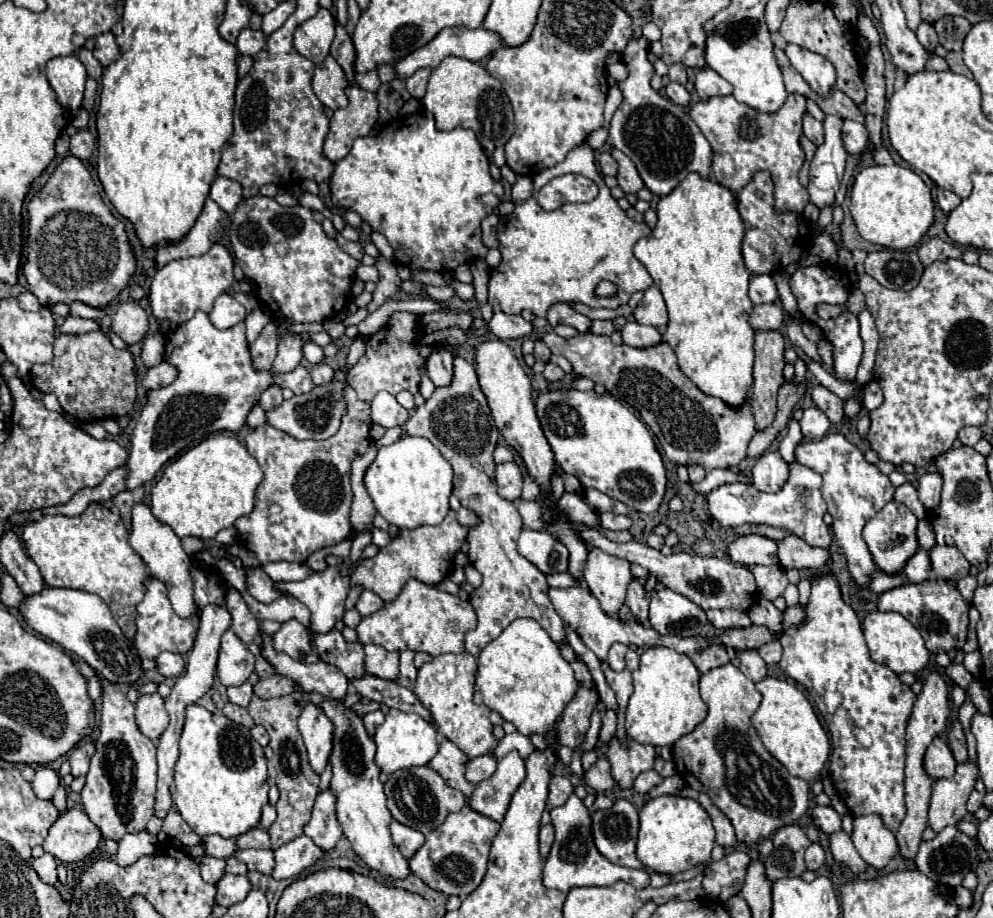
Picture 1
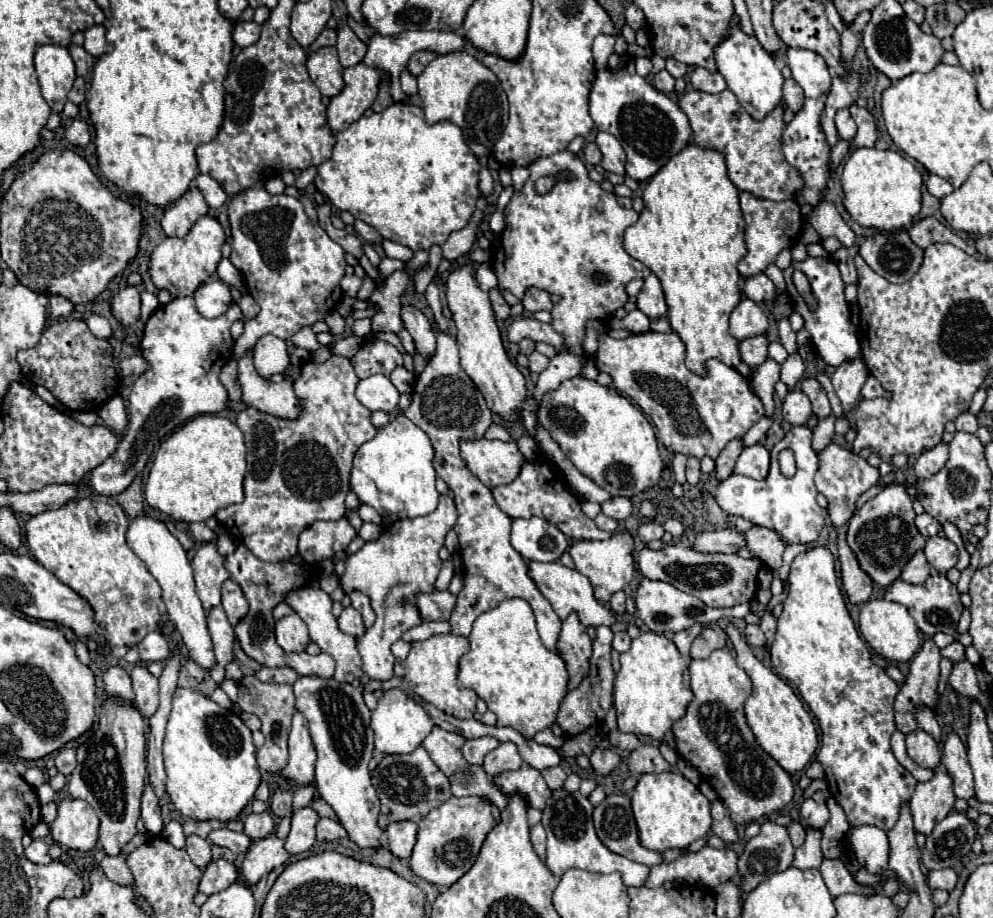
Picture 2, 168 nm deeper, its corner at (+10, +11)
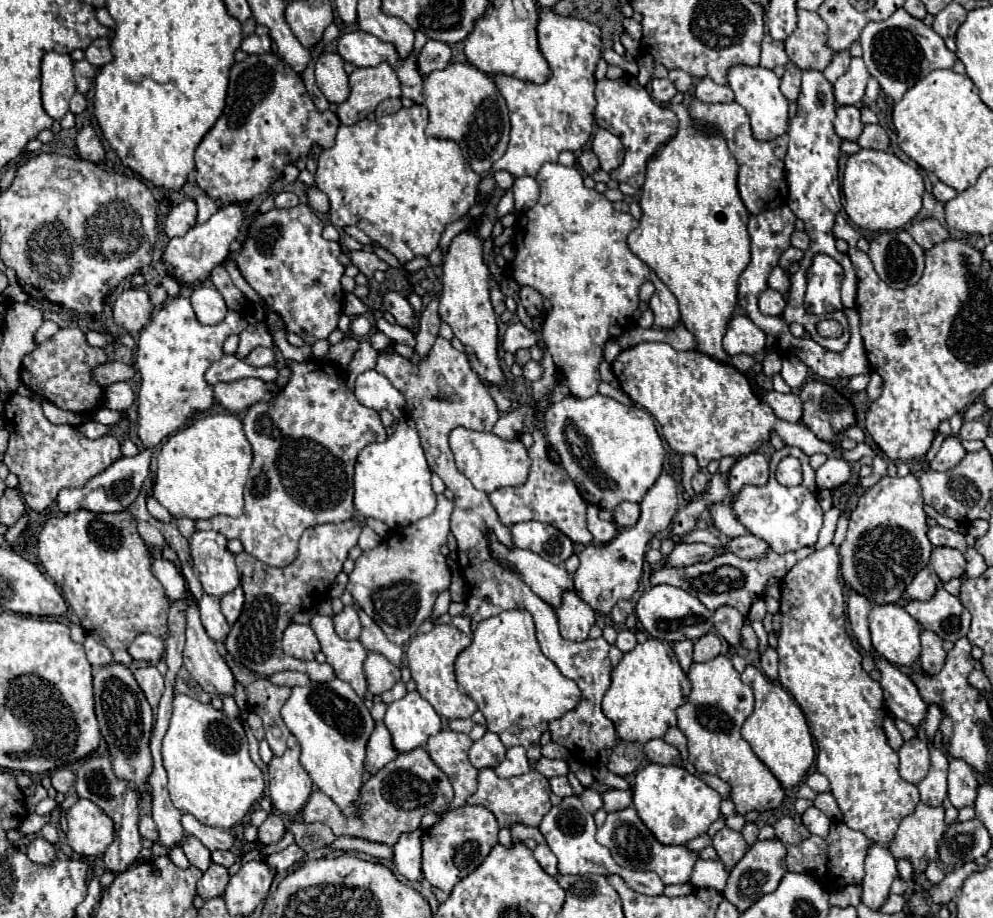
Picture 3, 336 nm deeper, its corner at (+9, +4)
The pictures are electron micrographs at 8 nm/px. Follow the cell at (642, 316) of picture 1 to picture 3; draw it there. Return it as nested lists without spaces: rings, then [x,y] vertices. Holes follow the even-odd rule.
[[[652,273],[650,275],[650,281],[654,283],[656,291],[648,303],[648,307],[652,309],[654,313],[654,325],[656,327],[664,327],[664,329],[670,329],[676,325],[676,321],[680,319],[680,313],[678,313],[678,301],[676,297],[670,293],[670,289]]]

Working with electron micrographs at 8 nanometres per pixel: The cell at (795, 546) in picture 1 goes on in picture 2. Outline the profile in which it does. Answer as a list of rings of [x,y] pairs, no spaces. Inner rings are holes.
[[[753,526],[751,530],[743,532],[743,538],[747,542],[747,550],[759,558],[767,568],[771,570],[779,570],[781,568],[781,556],[787,544],[783,544],[783,540],[779,540],[779,536],[775,536],[775,532],[771,532],[769,528],[761,528],[761,526]]]

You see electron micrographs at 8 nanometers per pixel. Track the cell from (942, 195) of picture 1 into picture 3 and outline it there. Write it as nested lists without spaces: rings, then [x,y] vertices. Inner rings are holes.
[[[936,183],[934,185],[934,197],[940,201],[940,203],[948,203],[950,199],[954,199],[958,193],[952,189],[952,187],[948,187],[948,185],[944,185],[944,183]]]

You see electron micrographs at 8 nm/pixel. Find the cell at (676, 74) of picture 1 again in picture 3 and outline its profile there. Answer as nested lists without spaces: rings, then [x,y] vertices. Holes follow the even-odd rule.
[[[672,69],[670,75],[668,75],[668,79],[670,79],[670,81],[676,85],[676,89],[682,91],[682,93],[686,93],[686,91],[690,89],[690,85],[694,83],[694,81],[692,81],[692,75],[688,75],[688,73],[682,71],[682,69]]]

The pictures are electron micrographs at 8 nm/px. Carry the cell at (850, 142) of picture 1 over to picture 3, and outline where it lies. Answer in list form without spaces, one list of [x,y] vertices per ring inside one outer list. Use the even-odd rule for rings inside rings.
[[[854,105],[838,107],[836,109],[836,119],[834,119],[834,129],[840,139],[846,141],[856,141],[862,131],[862,121],[860,121],[860,109]]]

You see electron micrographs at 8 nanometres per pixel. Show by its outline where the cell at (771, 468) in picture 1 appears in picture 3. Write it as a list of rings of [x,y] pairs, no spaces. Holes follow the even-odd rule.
[[[760,453],[740,457],[730,469],[730,491],[738,493],[744,485],[764,485],[768,481],[768,461]]]

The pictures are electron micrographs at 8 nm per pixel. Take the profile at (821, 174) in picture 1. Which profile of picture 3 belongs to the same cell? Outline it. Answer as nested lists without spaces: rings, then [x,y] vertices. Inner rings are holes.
[[[852,57],[850,69],[848,73],[844,73],[842,77],[838,77],[838,81],[834,83],[834,97],[836,97],[836,105],[844,107],[844,105],[862,105],[864,93],[866,93],[866,81],[868,81],[870,73],[864,65],[862,59]]]

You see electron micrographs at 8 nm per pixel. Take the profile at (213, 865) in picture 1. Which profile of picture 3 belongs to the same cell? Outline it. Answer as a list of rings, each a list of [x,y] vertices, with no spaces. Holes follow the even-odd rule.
[[[188,835],[188,837],[184,839],[184,843],[182,843],[182,849],[184,849],[188,861],[190,861],[196,869],[206,871],[206,869],[210,867],[210,863],[212,863],[212,859],[210,859],[210,851],[208,851],[196,837]]]

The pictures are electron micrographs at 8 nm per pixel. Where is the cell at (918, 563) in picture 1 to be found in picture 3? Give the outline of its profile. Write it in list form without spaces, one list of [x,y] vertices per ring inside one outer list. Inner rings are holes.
[[[924,567],[914,579],[912,583],[906,587],[906,597],[908,599],[916,599],[916,601],[926,601],[934,595],[936,591],[936,579],[930,567]]]

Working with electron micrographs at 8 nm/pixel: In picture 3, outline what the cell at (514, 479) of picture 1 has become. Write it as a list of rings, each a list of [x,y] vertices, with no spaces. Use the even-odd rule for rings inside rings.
[[[458,427],[450,433],[450,449],[454,453],[458,471],[464,473],[472,485],[484,493],[492,493],[500,487],[522,485],[528,477],[530,457],[520,441],[504,441],[492,433],[478,433]]]

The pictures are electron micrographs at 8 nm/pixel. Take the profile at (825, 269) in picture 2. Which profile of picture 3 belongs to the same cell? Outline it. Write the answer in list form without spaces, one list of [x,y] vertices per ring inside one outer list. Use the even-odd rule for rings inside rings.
[[[802,71],[802,93],[798,97],[798,113],[788,125],[788,153],[784,157],[786,163],[786,181],[788,181],[788,207],[794,211],[798,219],[804,221],[806,233],[812,239],[810,249],[804,253],[804,259],[800,261],[800,271],[790,277],[790,299],[784,309],[784,321],[786,323],[800,323],[810,337],[820,343],[828,351],[844,351],[848,345],[848,321],[842,311],[834,311],[824,315],[824,319],[836,319],[842,323],[842,337],[838,339],[824,339],[816,333],[816,315],[808,315],[804,311],[804,283],[808,275],[808,267],[812,265],[812,255],[832,255],[842,267],[844,267],[844,279],[842,279],[842,303],[844,307],[854,307],[856,303],[856,271],[854,265],[850,263],[846,253],[836,251],[834,247],[834,235],[832,235],[832,225],[834,217],[840,211],[840,181],[838,181],[838,155],[840,155],[840,143],[842,139],[834,133],[832,121],[836,115],[836,101],[834,101],[834,91],[828,79],[820,71]]]

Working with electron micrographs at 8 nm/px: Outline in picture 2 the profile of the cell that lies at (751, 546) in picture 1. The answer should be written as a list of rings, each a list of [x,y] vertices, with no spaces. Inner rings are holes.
[[[725,528],[725,530],[713,530],[713,532],[703,532],[695,538],[693,550],[709,554],[709,552],[737,552],[737,548],[743,548],[743,536],[735,528]]]

